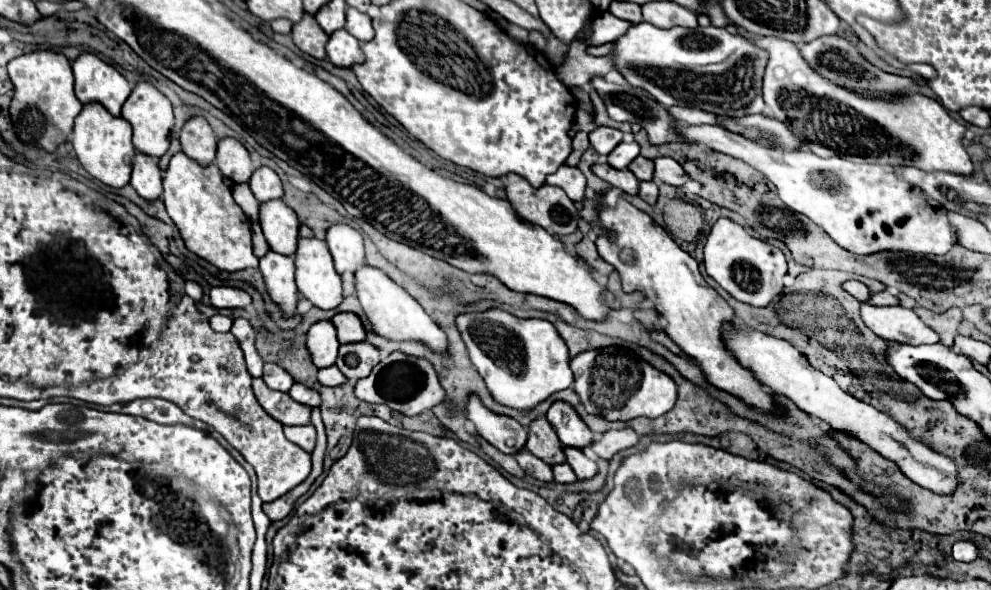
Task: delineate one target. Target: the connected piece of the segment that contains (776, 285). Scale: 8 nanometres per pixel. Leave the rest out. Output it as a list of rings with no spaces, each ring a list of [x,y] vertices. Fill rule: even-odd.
[[[718,218],[706,238],[704,266],[708,276],[712,276],[736,300],[752,306],[768,306],[782,292],[786,256],[770,242],[750,236],[738,222],[730,218]]]

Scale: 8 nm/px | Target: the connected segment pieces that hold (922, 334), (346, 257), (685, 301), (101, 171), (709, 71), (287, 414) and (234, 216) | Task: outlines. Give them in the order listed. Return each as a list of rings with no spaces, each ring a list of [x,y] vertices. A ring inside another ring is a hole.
[[[862,302],[860,316],[864,324],[886,342],[896,340],[916,346],[936,344],[940,340],[938,334],[914,314],[914,310],[904,306],[872,306],[868,302]]]
[[[332,224],[326,230],[326,242],[330,248],[330,254],[334,258],[338,274],[350,272],[354,274],[360,264],[364,264],[364,244],[362,234],[354,230],[348,224]]]
[[[620,198],[618,206],[616,208],[608,208],[604,204],[604,208],[600,210],[600,222],[604,228],[608,230],[614,230],[618,232],[618,240],[608,240],[604,234],[596,238],[596,248],[598,252],[602,254],[602,258],[606,262],[610,262],[622,276],[622,286],[624,286],[624,292],[632,292],[632,290],[642,290],[650,302],[654,304],[654,308],[666,318],[666,326],[664,330],[668,332],[668,336],[694,360],[700,362],[700,368],[704,370],[704,374],[708,376],[708,382],[726,390],[726,392],[732,392],[736,396],[740,396],[746,404],[750,406],[758,406],[762,410],[772,410],[772,396],[768,392],[764,392],[760,388],[760,382],[746,370],[742,368],[736,358],[732,354],[728,354],[726,348],[722,348],[722,338],[720,338],[720,328],[722,328],[722,322],[724,320],[734,320],[734,312],[732,308],[726,304],[726,300],[704,280],[704,276],[700,274],[698,270],[698,262],[688,254],[684,252],[668,234],[662,226],[658,226],[646,212],[638,210],[636,206],[632,206],[630,202],[626,202],[624,198]]]
[[[88,102],[82,106],[80,114],[76,116],[74,128],[70,132],[70,142],[74,146],[74,152],[80,160],[80,164],[90,172],[90,176],[98,178],[100,182],[122,188],[130,182],[132,172],[132,160],[134,160],[134,146],[132,146],[132,128],[128,126],[128,120],[122,116],[112,116],[102,104]]]
[[[640,22],[632,26],[622,38],[616,40],[614,52],[616,54],[616,70],[638,88],[648,90],[660,104],[672,106],[692,106],[712,114],[724,116],[746,116],[764,112],[766,104],[762,100],[762,76],[768,62],[768,52],[756,46],[742,34],[730,34],[726,28],[716,26],[698,26],[698,28],[682,28],[674,26],[668,30],[656,28],[648,22]]]
[[[254,378],[252,388],[260,406],[270,416],[274,416],[280,424],[308,424],[310,422],[310,408],[306,404],[292,400],[288,392],[278,392],[278,390],[268,388],[262,378]]]
[[[180,150],[170,158],[162,182],[162,200],[166,204],[166,212],[178,226],[190,252],[228,272],[258,266],[258,258],[252,252],[250,220],[234,202],[232,190],[224,182],[224,176],[216,168],[216,164],[202,166],[196,160],[184,156],[184,152]]]

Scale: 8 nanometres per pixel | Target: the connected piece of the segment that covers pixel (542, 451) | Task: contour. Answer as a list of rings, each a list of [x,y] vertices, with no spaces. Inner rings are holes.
[[[538,416],[536,420],[530,422],[530,428],[528,428],[528,440],[526,440],[526,448],[542,458],[544,462],[548,462],[550,466],[552,464],[558,464],[558,462],[564,462],[564,452],[562,452],[562,444],[554,432],[554,428],[548,424],[546,416]]]

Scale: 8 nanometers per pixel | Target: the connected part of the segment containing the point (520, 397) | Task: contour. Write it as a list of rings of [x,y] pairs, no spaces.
[[[490,308],[474,314],[458,314],[456,326],[470,350],[472,364],[484,378],[494,400],[500,404],[518,410],[531,410],[550,394],[572,384],[568,346],[560,340],[558,330],[548,320],[518,318],[500,308]]]

